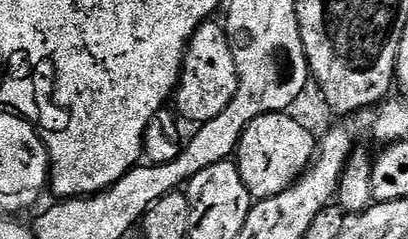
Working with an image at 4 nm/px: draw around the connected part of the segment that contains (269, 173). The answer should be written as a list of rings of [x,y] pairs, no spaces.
[[[288,112],[263,114],[249,124],[234,151],[234,161],[253,199],[269,198],[292,185],[314,158],[314,138]]]

